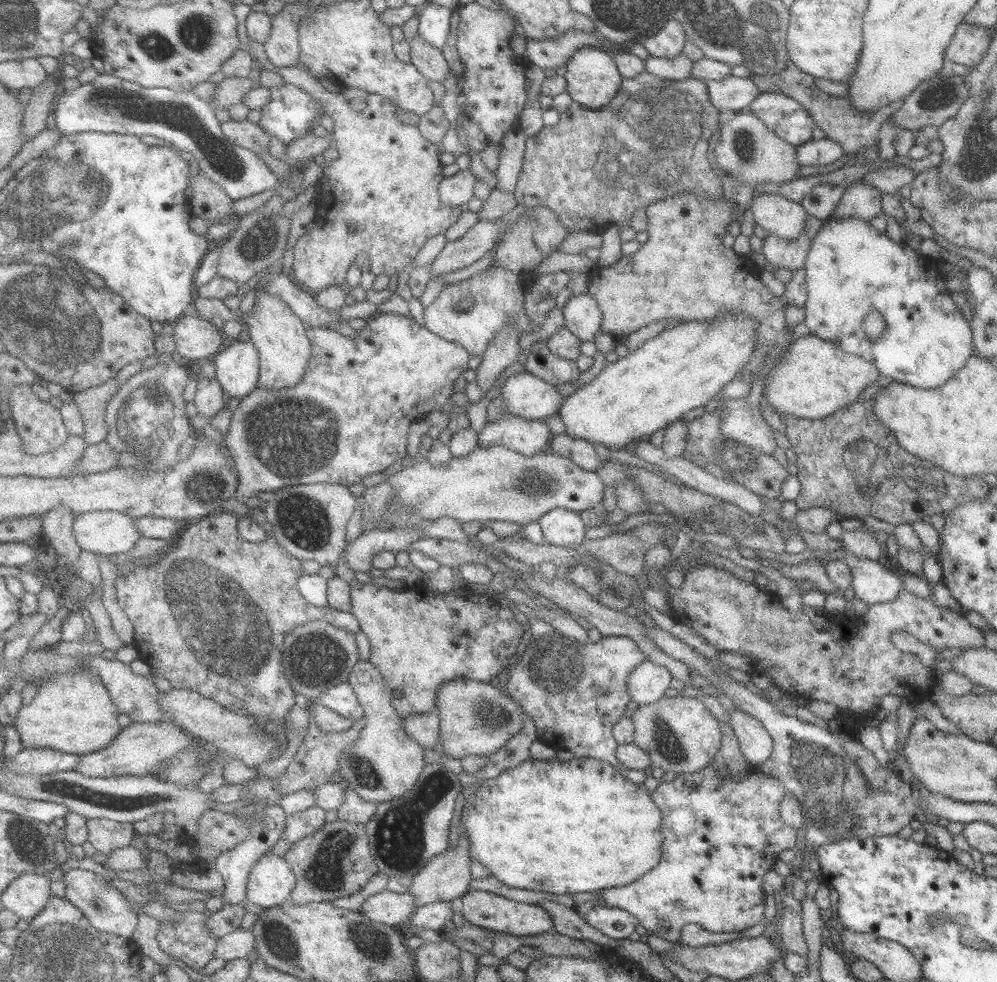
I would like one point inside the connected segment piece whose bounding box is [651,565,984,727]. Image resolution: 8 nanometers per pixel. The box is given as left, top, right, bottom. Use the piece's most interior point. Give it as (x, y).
(852, 663)

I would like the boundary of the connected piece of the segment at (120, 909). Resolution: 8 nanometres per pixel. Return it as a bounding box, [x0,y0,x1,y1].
[64,868,139,937]

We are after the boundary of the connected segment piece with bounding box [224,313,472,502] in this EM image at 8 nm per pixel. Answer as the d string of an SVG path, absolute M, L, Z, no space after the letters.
M381 313L376 317L369 319L365 327L359 332L358 337L344 336L337 330L330 327L310 327L308 326L308 336L312 342L312 355L309 359L309 366L303 378L295 385L289 388L268 389L257 387L253 393L241 400L231 416L231 423L224 441L227 443L228 450L238 469L238 478L240 483L238 493L235 500L244 502L250 496L257 496L258 492L274 492L283 487L290 487L291 484L308 484L315 483L335 483L343 486L353 486L360 484L367 476L387 470L389 466L393 466L395 462L403 460L407 456L409 450L409 428L413 424L413 420L425 417L425 414L433 412L433 410L443 410L449 419L448 427L451 434L457 434L460 430L471 427L471 419L466 409L451 403L449 396L455 391L455 380L461 378L461 374L469 368L469 358L472 354L459 344L451 344L446 342L442 336L431 332L425 325L419 325L411 316L403 316L397 313Z

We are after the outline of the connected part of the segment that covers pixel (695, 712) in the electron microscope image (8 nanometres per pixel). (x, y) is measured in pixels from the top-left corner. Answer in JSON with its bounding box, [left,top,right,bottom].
[630,696,721,775]

